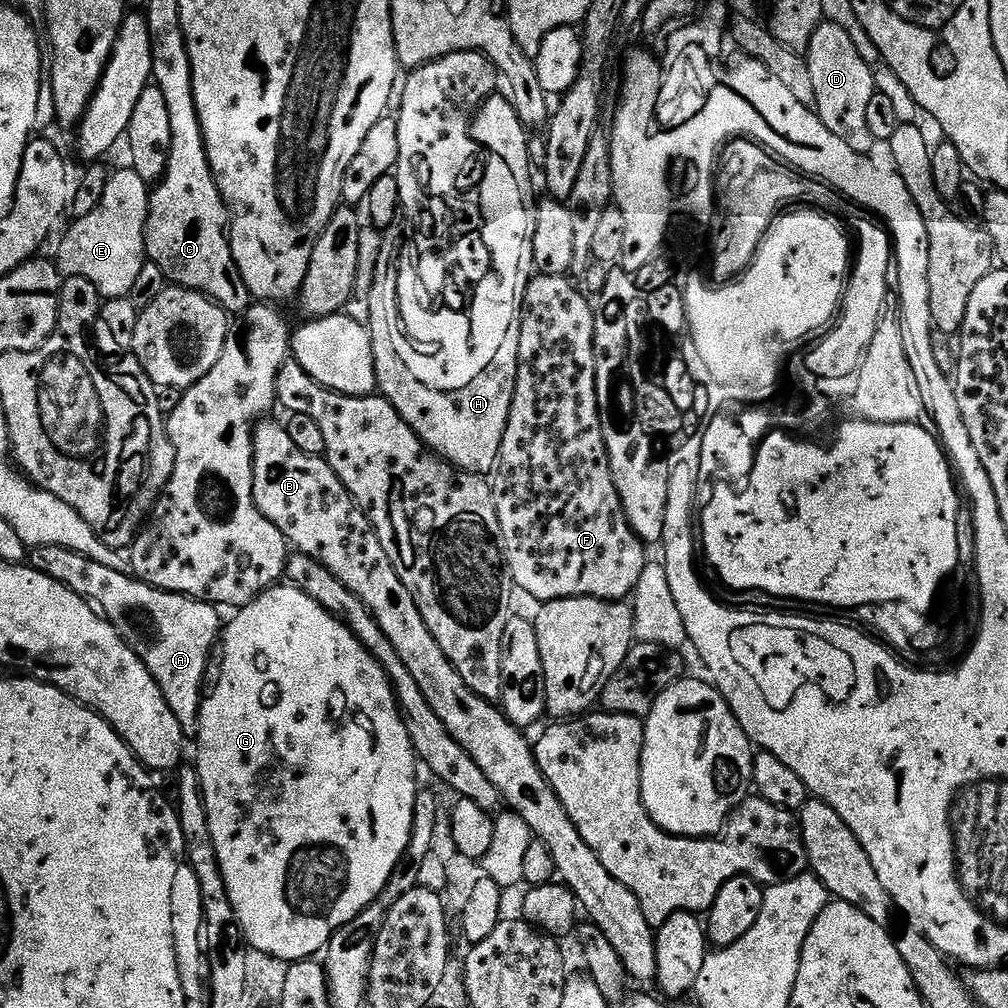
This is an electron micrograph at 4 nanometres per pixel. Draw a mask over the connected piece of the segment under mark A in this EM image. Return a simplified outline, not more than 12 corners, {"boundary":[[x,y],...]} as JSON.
{"boundary":[[66,546],[34,570],[91,602],[186,730],[222,620],[213,605]]}

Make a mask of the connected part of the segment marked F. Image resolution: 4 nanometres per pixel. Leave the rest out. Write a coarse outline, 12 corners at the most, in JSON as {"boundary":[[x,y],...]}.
{"boundary":[[522,293],[496,496],[536,602],[635,593],[594,304]]}

